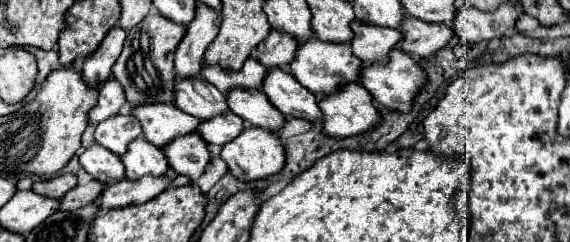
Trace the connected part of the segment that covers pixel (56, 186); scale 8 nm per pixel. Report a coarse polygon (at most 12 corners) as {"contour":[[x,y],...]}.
{"contour":[[74,175],[36,181],[32,189],[38,195],[60,199],[76,187]]}

